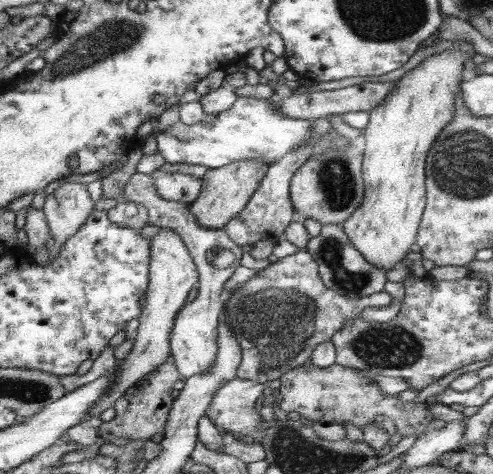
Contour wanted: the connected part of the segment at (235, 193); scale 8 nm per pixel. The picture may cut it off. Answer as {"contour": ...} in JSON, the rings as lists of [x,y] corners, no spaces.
{"contour":[[[249,160],[235,161],[218,169],[208,169],[202,178],[201,194],[189,204],[189,210],[195,215],[199,225],[211,229],[223,229],[229,221],[240,216],[256,190],[260,188],[260,182],[267,176],[268,168],[269,164],[263,161]]]}

